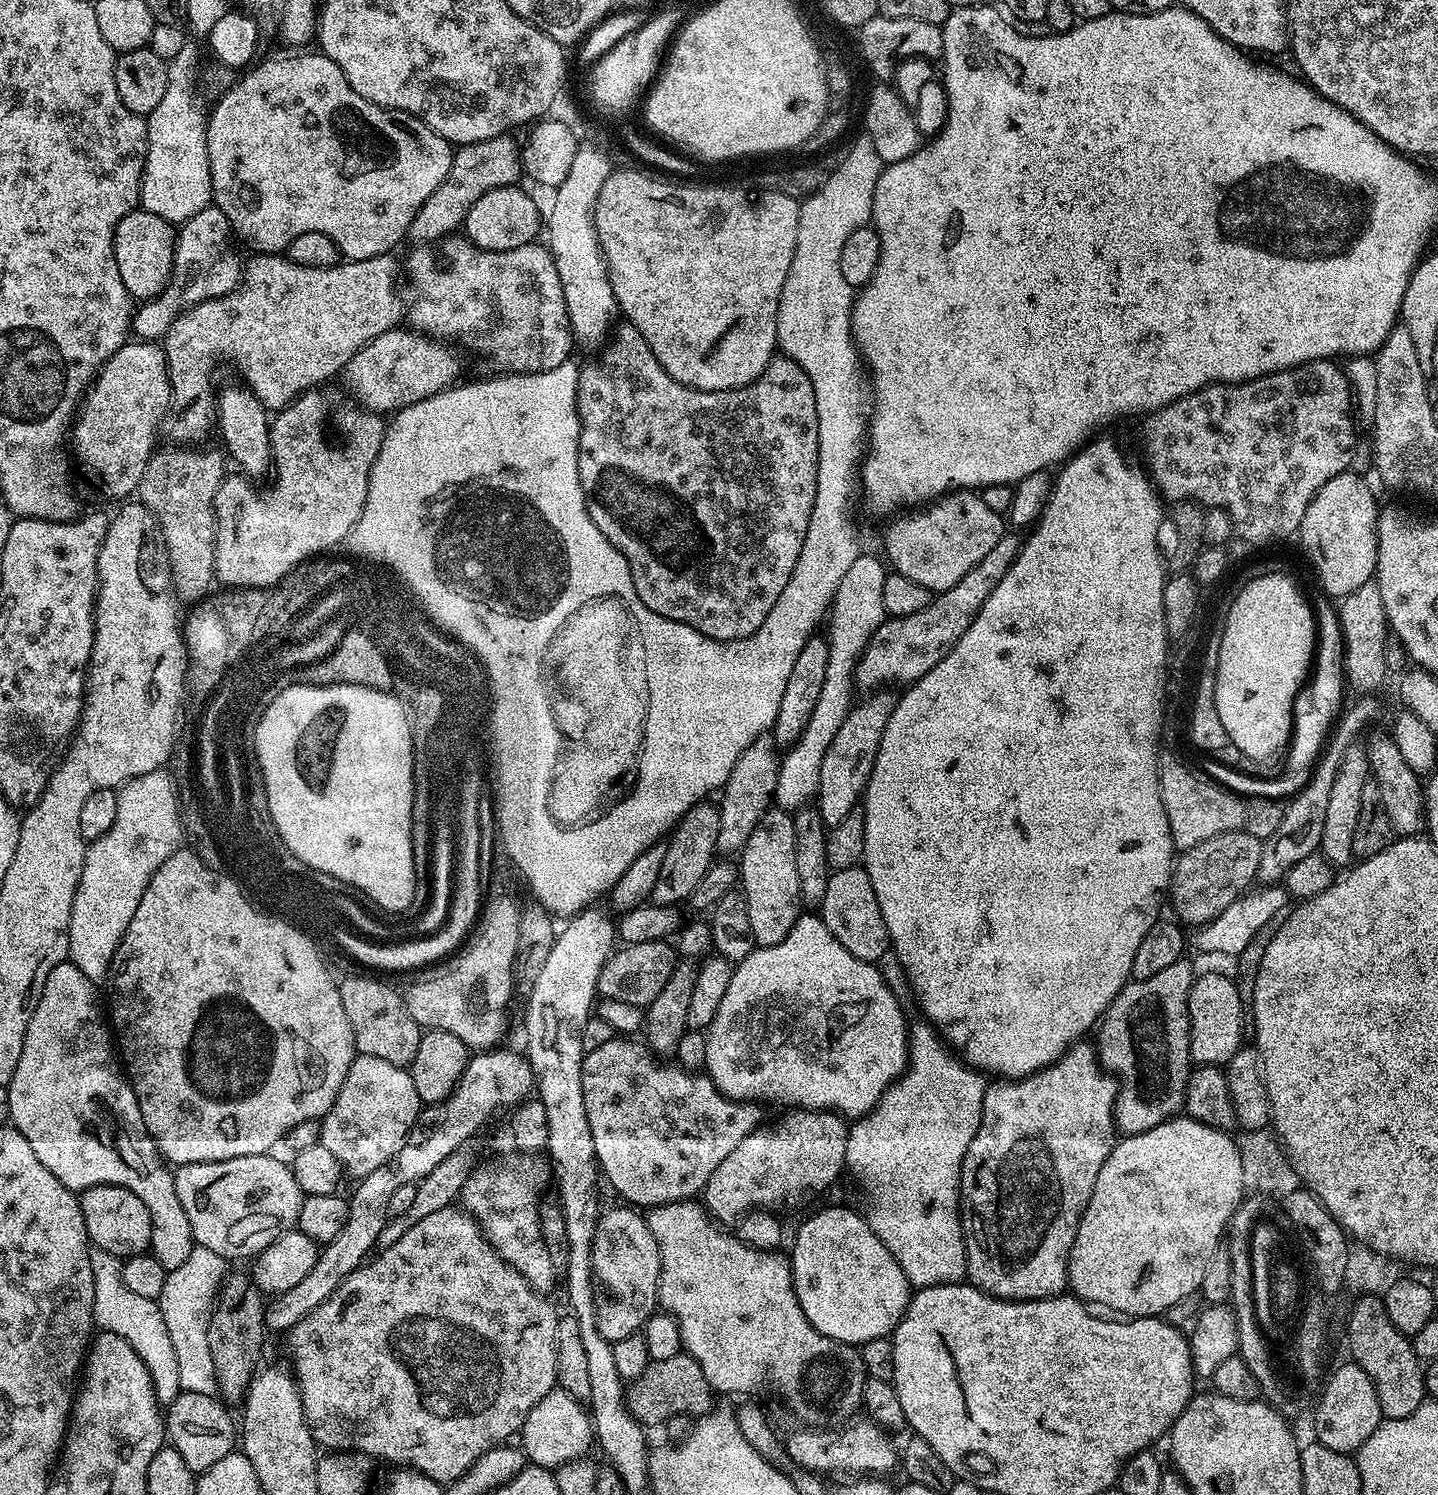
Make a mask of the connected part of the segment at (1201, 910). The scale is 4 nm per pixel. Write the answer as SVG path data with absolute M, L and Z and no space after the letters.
M1241 830L1218 834L1214 838L1206 838L1206 842L1198 842L1198 846L1183 849L1175 861L1170 881L1170 904L1172 900L1172 908L1176 911L1177 916L1175 919L1184 926L1209 924L1216 916L1222 914L1231 903L1245 895L1256 880L1261 843L1258 838Z

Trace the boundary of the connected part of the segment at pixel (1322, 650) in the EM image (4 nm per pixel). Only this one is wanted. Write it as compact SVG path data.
M1328 598L1315 601L1314 619L1318 629L1318 647L1314 652L1314 671L1310 676L1310 688L1312 684L1312 697L1308 700L1308 708L1301 707L1294 716L1294 731L1290 737L1290 747L1287 749L1288 762L1279 778L1264 780L1263 777L1248 776L1244 772L1236 770L1227 763L1220 764L1217 759L1203 762L1202 767L1208 776L1232 792L1240 796L1266 796L1272 799L1285 799L1294 796L1308 784L1312 776L1312 769L1321 755L1326 744L1326 737L1341 711L1340 703L1344 700L1344 688L1346 689L1346 673L1344 670L1344 638L1340 631L1340 617L1333 601Z

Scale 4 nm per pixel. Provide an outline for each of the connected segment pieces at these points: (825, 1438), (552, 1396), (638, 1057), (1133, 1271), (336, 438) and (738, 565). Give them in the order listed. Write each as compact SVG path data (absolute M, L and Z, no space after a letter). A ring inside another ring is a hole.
M875 1422L855 1424L843 1430L800 1430L804 1432L794 1433L786 1440L789 1461L793 1465L807 1468L817 1474L826 1471L852 1472L848 1474L888 1474L884 1472L890 1471L895 1464L897 1467L898 1452L897 1449L896 1452L892 1449L885 1430Z
M559 1386L550 1390L542 1402L526 1414L526 1422L518 1433L518 1444L525 1457L537 1468L555 1470L570 1460L579 1460L588 1447L594 1444L594 1429L591 1415L585 1405Z
M613 1038L606 1042L606 1046L598 1046L598 1050L587 1053L582 1062L582 1102L586 1102L586 1118L590 1122L590 1134L594 1138L594 1150L596 1151L596 1162L599 1171L612 1183L612 1188L621 1196L621 1201L635 1206L640 1210L651 1210L658 1204L673 1204L679 1200L691 1200L697 1194L703 1193L704 1187L708 1184L710 1174L742 1142L742 1138L752 1135L757 1131L760 1120L760 1112L755 1103L729 1100L714 1086L714 1082L704 1074L693 1074L679 1066L673 1068L659 1068L657 1057L643 1043L635 1044L632 1038Z
M1191 1118L1180 1119L1166 1120L1145 1132L1133 1132L1125 1135L1112 1147L1110 1158L1106 1158L1106 1162L1102 1162L1102 1170L1098 1170L1098 1182L1094 1182L1094 1194L1090 1194L1090 1202L1080 1219L1078 1234L1074 1238L1074 1246L1070 1250L1068 1259L1068 1283L1071 1291L1089 1305L1101 1304L1102 1307L1112 1311L1109 1313L1119 1314L1124 1318L1160 1316L1167 1308L1172 1308L1175 1304L1182 1303L1187 1296L1194 1294L1196 1296L1201 1291L1206 1266L1209 1265L1210 1258L1214 1258L1218 1253L1220 1239L1223 1238L1224 1232L1226 1236L1229 1231L1230 1225L1241 1207L1240 1199L1246 1195L1246 1189L1242 1174L1242 1158L1237 1141L1231 1140L1228 1137L1231 1135L1227 1131L1211 1128Z
M313 390L305 392L271 417L268 437L272 443L274 476L276 472L276 485L272 492L259 496L243 475L225 475L212 503L216 512L215 579L219 583L221 580L232 590L271 588L279 584L287 572L299 569L307 561L304 560L307 556L319 557L323 548L332 548L349 539L350 528L364 509L368 475L378 458L386 431L383 415L349 404L327 404L320 390Z
M620 322L620 325L618 325L617 323L614 331L617 332L618 338L620 338L618 348L616 348L618 354L622 354L620 348L628 348L628 346L634 344L634 364L630 366L630 374L616 382L618 388L600 388L600 396L598 396L600 402L602 402L600 412L604 412L608 416L588 416L586 418L586 432L580 432L578 478L582 482L582 494L586 502L586 510L594 522L594 526L598 526L598 530L602 530L602 534L606 534L608 541L628 559L628 565L634 578L634 586L638 590L638 598L642 598L642 602L646 602L649 610L654 614L662 614L662 618L670 618L691 628L697 628L703 636L709 636L715 640L741 640L746 638L750 634L757 632L762 626L762 622L766 622L766 614L770 614L770 610L774 610L774 602L778 602L778 594L782 594L782 590L786 590L786 582L790 582L790 574L794 574L798 554L802 554L802 542L806 538L806 526L810 526L810 510L814 510L816 479L818 478L818 410L814 402L814 386L810 386L810 378L806 374L806 370L802 370L802 366L798 366L798 362L794 362L790 357L783 354L776 354L773 355L766 368L762 370L760 377L757 380L751 380L743 388L729 388L727 392L700 393L697 388L686 386L674 378L670 378L670 374L666 374L666 370L660 365L658 358L654 358L650 346L646 346L646 338L642 338L642 334L638 334L638 330L632 324ZM699 424L700 432L676 432L676 428L696 428Z

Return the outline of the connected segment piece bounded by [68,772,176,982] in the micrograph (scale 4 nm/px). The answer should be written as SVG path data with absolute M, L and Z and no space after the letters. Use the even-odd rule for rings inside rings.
M151 772L135 776L119 789L114 826L84 849L84 865L68 927L68 954L71 964L78 966L86 978L97 982L109 979L112 958L122 942L122 934L126 934L126 926L130 926L130 918L134 918L134 910L138 910L138 902L142 902L142 896L146 894L148 876L153 876L152 868L160 865L160 860L166 859L168 852L172 852L172 844L176 844L176 803L168 776Z

